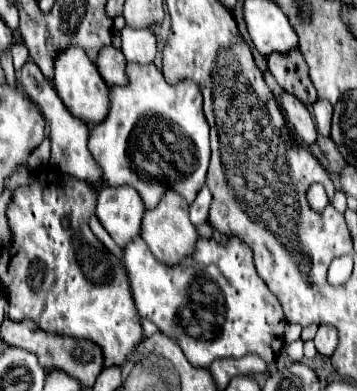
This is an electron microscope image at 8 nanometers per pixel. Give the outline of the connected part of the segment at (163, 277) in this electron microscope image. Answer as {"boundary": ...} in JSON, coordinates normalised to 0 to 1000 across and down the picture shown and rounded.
{"boundary":[[[384,604],[350,634],[345,665],[389,808],[423,818],[457,854],[479,859],[541,936],[585,941],[608,916],[675,916],[692,905],[725,905],[759,931],[793,890],[804,818],[787,803],[776,762],[731,721],[697,629],[669,609],[647,604],[619,624],[557,614],[541,655],[496,680],[462,680],[429,660],[401,609]]]}

